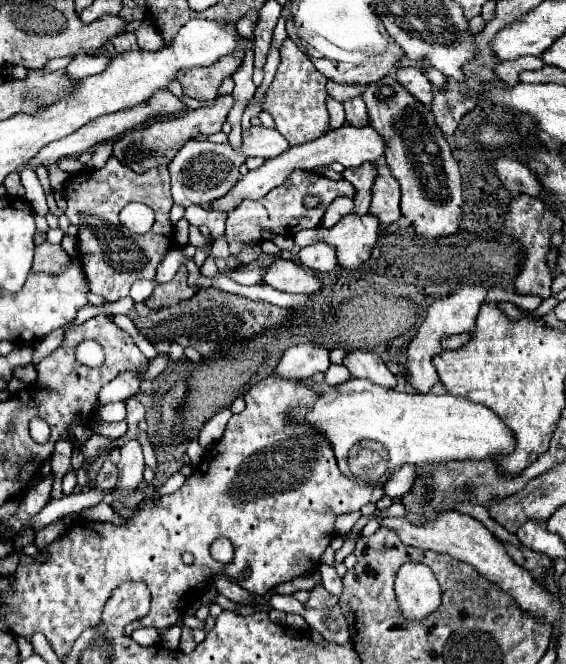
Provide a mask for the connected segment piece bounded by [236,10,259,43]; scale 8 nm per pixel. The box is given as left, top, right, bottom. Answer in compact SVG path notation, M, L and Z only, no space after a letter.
M250 10L250 12L236 24L239 34L252 40L252 43L254 43L253 32L258 18L257 12L255 10Z

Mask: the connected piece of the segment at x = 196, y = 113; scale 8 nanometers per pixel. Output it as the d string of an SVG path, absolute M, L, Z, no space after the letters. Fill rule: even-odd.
M218 96L214 106L190 110L190 112L184 112L174 118L162 118L162 120L156 120L148 126L134 128L114 142L114 158L138 174L144 174L146 170L162 166L162 164L168 166L172 162L172 158L176 156L176 152L184 146L184 142L192 140L196 134L210 136L210 134L220 132L222 124L226 122L226 114L232 108L232 102L234 102L232 96Z

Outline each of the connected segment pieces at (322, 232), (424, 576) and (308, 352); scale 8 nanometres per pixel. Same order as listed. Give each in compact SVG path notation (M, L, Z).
M348 214L338 220L332 228L312 228L300 230L294 234L294 242L298 248L310 246L314 242L326 242L336 250L338 266L344 270L358 270L362 264L368 262L372 248L378 238L378 222L370 214L354 216Z
M404 564L396 574L396 600L406 620L422 620L440 606L440 586L422 564Z
M296 344L288 348L278 362L274 374L282 380L304 380L316 372L326 372L330 366L328 350L312 344Z

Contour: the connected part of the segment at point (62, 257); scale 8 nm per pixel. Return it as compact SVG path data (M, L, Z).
M44 242L36 246L34 254L34 266L32 272L44 272L44 274L60 274L70 264L70 256L64 252L60 244Z

